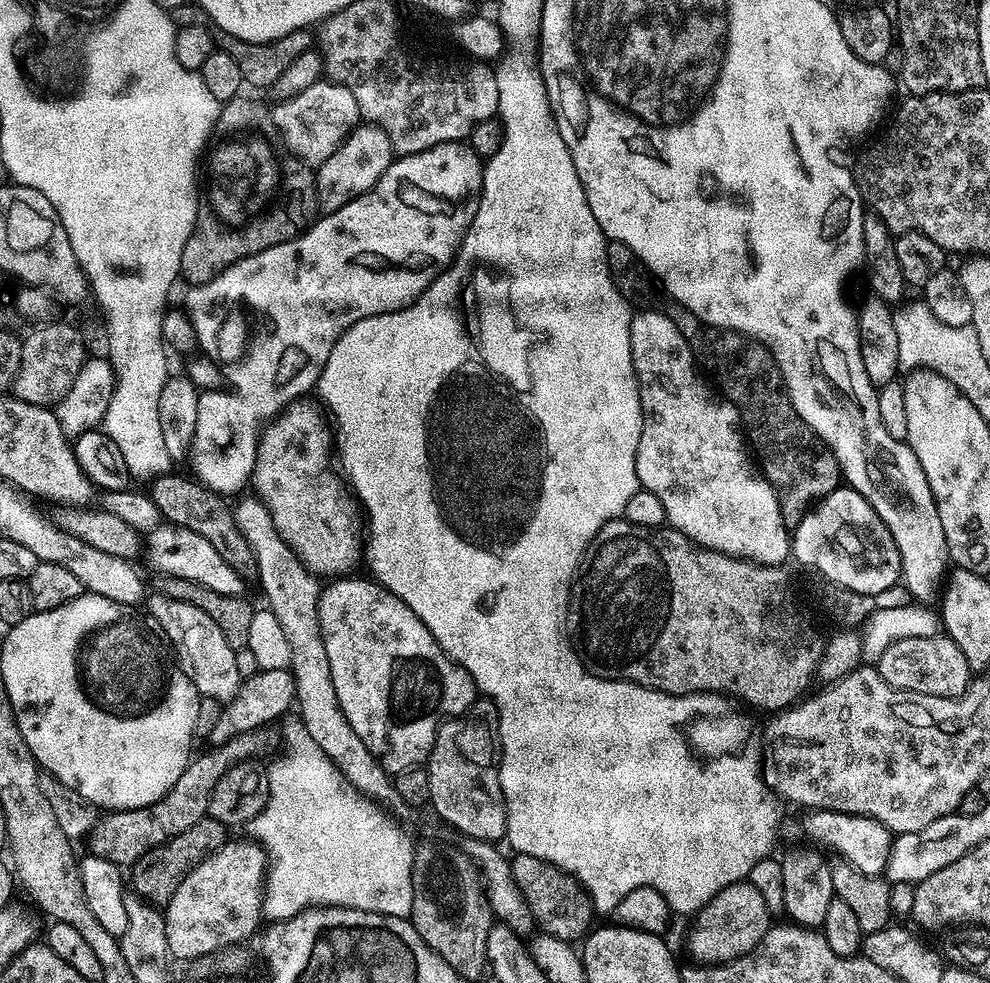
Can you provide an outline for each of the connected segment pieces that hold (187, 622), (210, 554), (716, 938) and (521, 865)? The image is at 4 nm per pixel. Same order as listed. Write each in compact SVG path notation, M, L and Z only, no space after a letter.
M165 596L159 599L153 604L152 612L178 667L194 683L201 697L214 699L221 704L231 702L237 696L244 678L238 672L236 651L226 642L222 630L204 610L190 603L170 600Z
M167 522L161 523L153 532L147 533L146 556L147 552L153 566L158 570L157 573L186 578L218 594L241 597L245 595L245 577L236 572L234 566L230 566L226 558L222 558L222 554L218 554L218 550L214 550L214 546L206 542L206 538L202 538L202 534L194 534L194 530L177 528L175 524Z
M747 882L726 886L701 912L695 913L693 920L696 921L688 936L688 948L696 959L693 961L704 966L725 964L753 952L774 924L773 913L769 912L762 894Z
M530 854L513 855L510 863L512 878L526 902L526 906L532 912L533 925L540 932L569 942L576 942L576 939L579 941L581 938L587 937L593 927L594 909L586 899L585 893L567 872L552 864L542 862L542 858L530 858Z

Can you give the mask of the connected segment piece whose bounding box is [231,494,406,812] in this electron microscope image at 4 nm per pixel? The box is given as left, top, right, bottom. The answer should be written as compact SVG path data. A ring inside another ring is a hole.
M241 495L231 509L232 520L242 538L246 540L256 559L256 576L260 588L268 599L267 611L278 618L286 638L290 642L290 669L296 683L295 707L300 708L300 720L308 731L307 739L338 766L338 770L348 779L350 786L356 788L361 796L367 797L385 809L405 811L404 800L398 794L393 777L385 772L376 761L376 755L369 750L366 742L354 734L354 726L346 722L342 706L338 702L338 693L334 690L334 678L330 678L330 658L326 658L326 642L322 642L322 630L318 622L318 602L322 584L308 571L308 567L296 556L296 551L280 536L270 516L270 510L255 495Z

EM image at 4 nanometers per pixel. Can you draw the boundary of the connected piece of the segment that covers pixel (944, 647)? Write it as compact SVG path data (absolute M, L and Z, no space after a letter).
M947 634L926 638L902 638L902 642L894 642L878 661L878 671L886 683L898 690L942 698L961 696L974 676L968 669L962 650L958 650L958 646Z

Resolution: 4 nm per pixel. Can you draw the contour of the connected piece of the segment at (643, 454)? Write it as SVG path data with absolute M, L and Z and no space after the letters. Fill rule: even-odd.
M637 311L630 322L630 354L634 362L634 374L640 391L640 405L644 411L644 425L636 447L636 473L640 479L640 488L645 492L654 494L654 498L658 498L658 502L662 502L662 510L666 510L666 521L675 531L680 532L686 539L692 540L695 544L699 544L701 548L709 548L727 556L739 556L741 560L753 560L756 564L783 565L785 563L784 559L789 559L792 542L790 530L782 522L776 490L764 479L759 467L754 463L749 449L746 447L746 437L740 429L739 410L723 395L717 394L715 391L712 393L704 385L703 378L696 373L698 361L692 351L689 337L687 335L683 336L680 333L679 326L664 312Z

